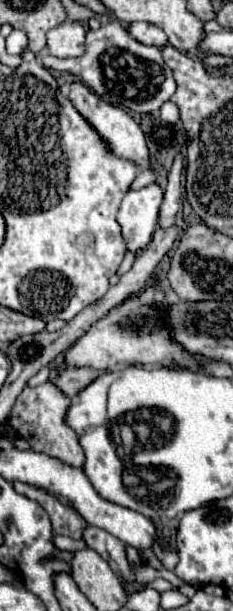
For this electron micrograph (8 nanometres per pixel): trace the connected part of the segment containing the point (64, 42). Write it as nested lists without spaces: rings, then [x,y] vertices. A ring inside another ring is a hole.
[[[64,22],[48,30],[48,52],[58,58],[82,56],[86,46],[86,28],[80,22]]]

